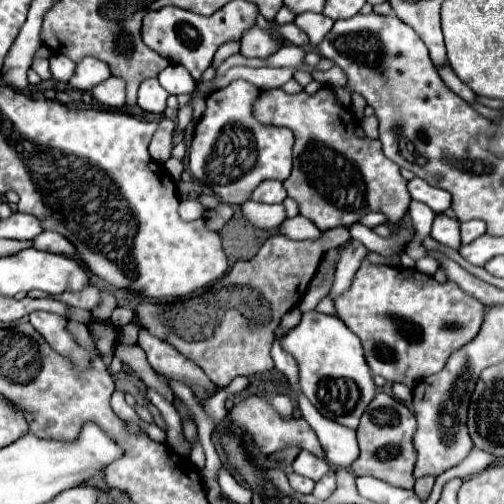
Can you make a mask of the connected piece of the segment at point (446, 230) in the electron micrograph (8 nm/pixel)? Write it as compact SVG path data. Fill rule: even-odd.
M444 213L436 215L432 223L432 239L436 239L442 245L458 249L460 245L460 231L458 231L458 219L450 219Z

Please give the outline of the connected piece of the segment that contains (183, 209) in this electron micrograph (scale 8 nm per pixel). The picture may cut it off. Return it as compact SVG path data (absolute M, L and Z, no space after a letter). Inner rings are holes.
M195 200L180 201L178 213L185 221L193 221L202 217L203 206Z

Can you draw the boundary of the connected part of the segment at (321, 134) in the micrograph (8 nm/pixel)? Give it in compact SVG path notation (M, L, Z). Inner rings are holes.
M324 85L314 95L306 91L286 95L282 89L262 91L254 103L254 113L260 123L294 131L294 163L284 187L288 197L298 203L300 215L314 221L320 231L338 225L348 227L368 211L384 213L388 225L402 221L412 197L406 189L406 179L400 175L400 167L384 157L376 139L356 133L354 113L336 101L330 85Z

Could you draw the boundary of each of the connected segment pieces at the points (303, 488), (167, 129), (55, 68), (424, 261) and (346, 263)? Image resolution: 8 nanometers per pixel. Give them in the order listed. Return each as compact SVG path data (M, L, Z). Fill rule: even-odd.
M290 473L288 481L290 481L290 487L294 491L298 491L298 493L312 493L312 489L314 489L314 481L312 479L306 479L306 477L296 475L296 473Z
M162 119L158 123L158 131L154 133L152 143L150 143L150 155L156 161L164 163L170 157L170 151L172 151L172 131L174 131L174 123L170 119Z
M52 55L50 57L50 71L52 71L52 77L56 81L62 81L62 83L68 83L68 79L74 75L74 63L64 57L64 55Z
M423 257L416 261L415 269L429 276L433 276L438 269L438 264L434 259Z
M350 239L346 245L340 247L340 259L338 259L338 265L336 265L336 279L334 279L330 297L336 297L336 295L340 295L342 291L346 291L350 287L352 277L360 267L360 261L368 253L370 251L356 239Z

